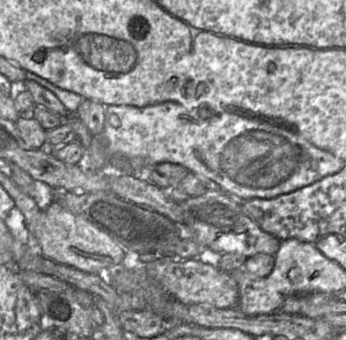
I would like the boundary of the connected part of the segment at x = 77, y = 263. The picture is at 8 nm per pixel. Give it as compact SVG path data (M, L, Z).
M52 202L45 210L41 210L35 225L35 242L45 257L94 274L102 274L109 268L122 266L125 256L124 250L107 233L55 202Z

